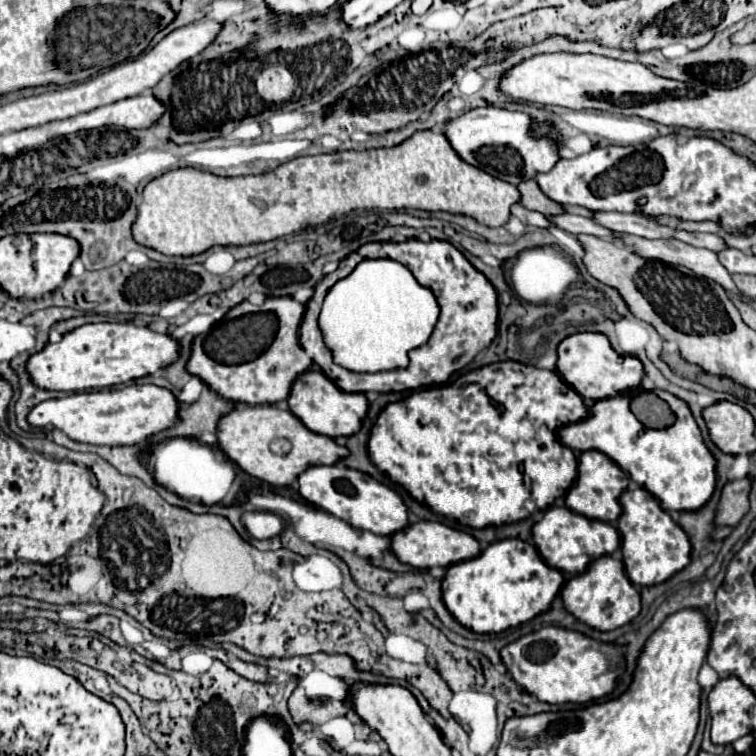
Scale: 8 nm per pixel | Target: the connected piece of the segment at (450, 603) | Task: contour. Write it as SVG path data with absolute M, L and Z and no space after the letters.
M500 539L482 549L480 555L446 569L442 601L462 627L474 633L500 633L550 609L550 601L558 595L562 585L562 573L548 567L530 541Z

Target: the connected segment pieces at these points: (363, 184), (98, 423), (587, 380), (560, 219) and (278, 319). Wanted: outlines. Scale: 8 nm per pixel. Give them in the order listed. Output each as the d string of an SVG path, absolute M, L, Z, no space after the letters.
M418 131L414 133L410 139L406 139L404 143L400 145L394 145L394 147L380 147L380 149L366 149L366 151L336 151L336 153L328 153L328 155L314 155L314 157L298 157L298 159L292 159L284 165L278 165L276 169L268 171L268 173L262 173L262 175L246 175L246 177L218 177L218 175L212 175L208 171L200 171L200 169L194 169L194 167L184 167L184 169L174 169L174 171L168 171L156 179L152 179L144 191L142 191L142 203L138 205L138 215L136 215L136 221L132 223L132 237L136 243L144 245L144 247L150 247L150 249L156 249L164 255L198 255L198 253L204 253L206 249L214 247L214 245L252 245L252 243L264 243L264 241L272 241L272 239L278 239L278 237L284 237L284 235L290 235L290 233L298 233L298 231L304 231L308 227L314 227L314 225L320 225L320 223L326 223L334 217L340 217L348 211L354 211L354 209L424 209L424 211L448 211L448 213L460 213L460 215L468 215L472 219L476 219L478 223L486 225L486 227L502 227L508 219L510 219L510 205L512 203L518 203L520 201L520 193L516 191L514 185L510 183L504 183L484 171L480 171L478 167L472 167L468 163L464 163L454 151L452 147L448 147L448 139L444 139L444 133L440 131Z
M130 385L124 389L102 389L72 393L60 399L48 399L30 409L26 421L30 427L48 425L64 431L70 439L90 445L134 445L176 423L178 401L172 391L156 385Z
M574 333L558 343L558 361L556 373L582 397L598 401L612 395L622 395L640 385L644 371L642 363L636 357L618 355L608 337L602 333Z
M560 213L560 215L550 215L548 219L550 219L550 223L552 223L554 227L560 227L560 229L564 229L564 231L568 231L568 233L574 233L574 235L586 233L586 235L596 235L596 237L600 237L600 239L612 239L612 231L610 231L610 229L594 223L594 221L588 219L588 217L570 215L570 213Z
M268 297L262 305L242 301L216 323L202 341L202 347L194 347L186 371L234 403L272 405L282 401L288 397L292 379L312 367L312 361L298 343L302 315L304 305L292 297Z

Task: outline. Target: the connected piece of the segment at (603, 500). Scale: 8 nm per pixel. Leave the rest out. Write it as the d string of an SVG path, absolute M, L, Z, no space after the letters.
M584 451L578 457L578 475L570 489L564 495L564 503L574 513L580 513L588 519L600 519L600 521L616 521L622 513L618 497L628 487L628 477L616 463L612 463L604 453L598 451Z

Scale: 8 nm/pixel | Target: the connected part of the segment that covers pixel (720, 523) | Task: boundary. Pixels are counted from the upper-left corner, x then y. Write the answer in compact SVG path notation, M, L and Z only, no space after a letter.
M744 477L740 481L732 481L732 483L724 485L724 489L720 493L716 515L714 515L714 527L724 527L724 525L734 527L734 525L738 525L738 521L748 511L750 485L752 485L750 477Z

